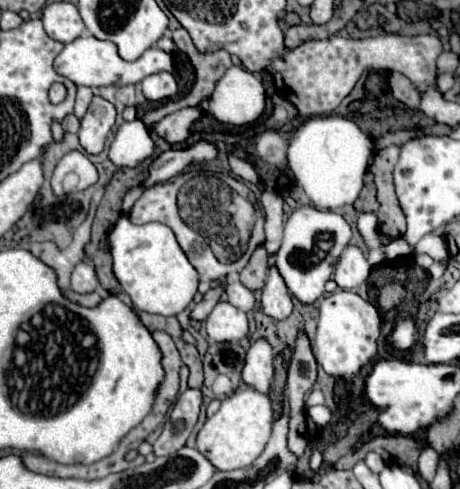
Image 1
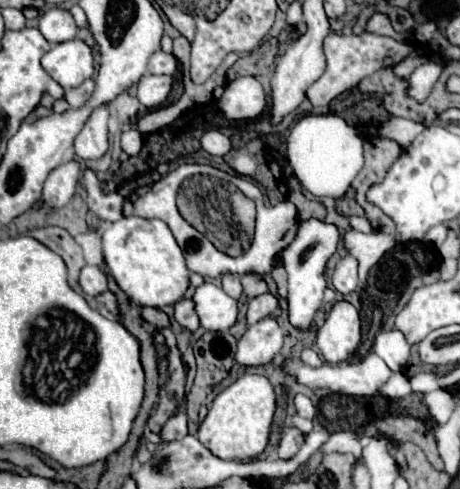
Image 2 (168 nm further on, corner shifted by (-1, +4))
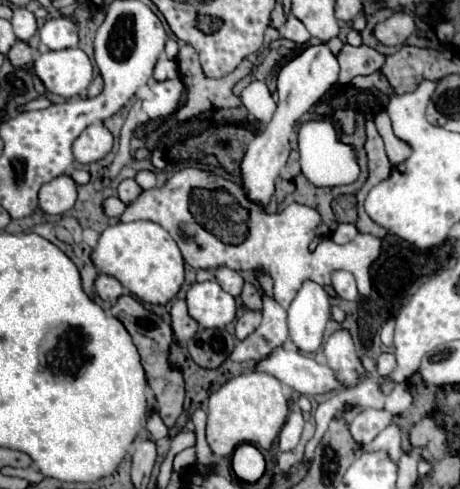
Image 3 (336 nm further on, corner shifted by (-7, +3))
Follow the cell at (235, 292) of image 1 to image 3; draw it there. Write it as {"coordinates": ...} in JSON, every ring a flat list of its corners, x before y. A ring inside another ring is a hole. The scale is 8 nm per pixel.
{"coordinates":[[216,269,216,281,218,281,218,285,224,289,224,291,228,291,230,295,234,295,234,297,238,297,240,293,242,293,242,285,244,285,244,279,242,279,242,275,240,273,236,273,236,271,232,271,232,269]]}

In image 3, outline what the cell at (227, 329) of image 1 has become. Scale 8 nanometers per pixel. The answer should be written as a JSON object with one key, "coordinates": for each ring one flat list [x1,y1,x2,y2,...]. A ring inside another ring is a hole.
{"coordinates":[[216,281,194,283,186,295,190,315,210,329,226,327,236,317,236,301]]}

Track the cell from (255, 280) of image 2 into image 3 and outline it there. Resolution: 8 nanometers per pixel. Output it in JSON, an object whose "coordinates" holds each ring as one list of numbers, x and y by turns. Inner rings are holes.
{"coordinates":[[246,283,244,285,244,291,242,291,242,301,248,309,262,309,262,293,252,285,252,283]]}

